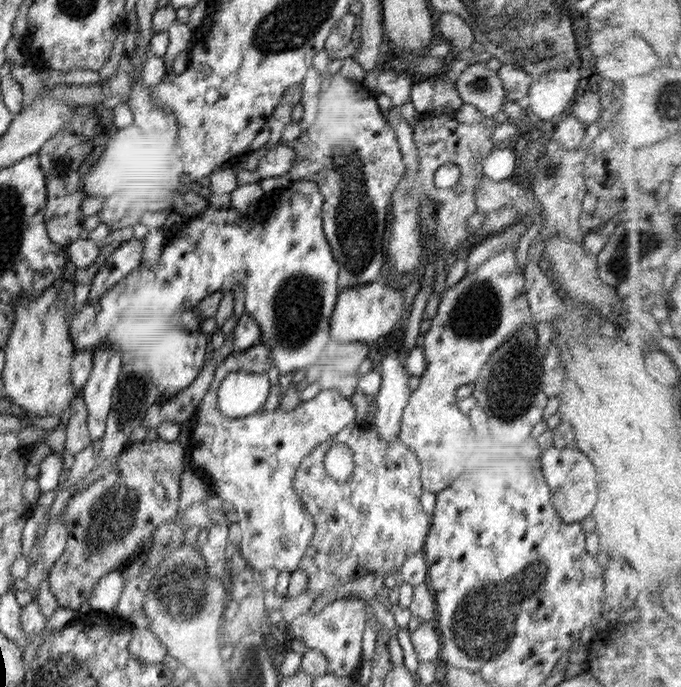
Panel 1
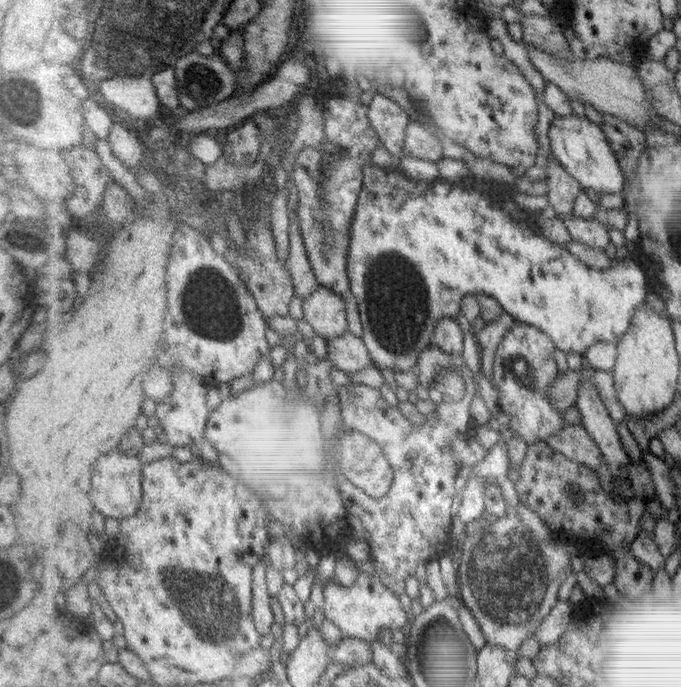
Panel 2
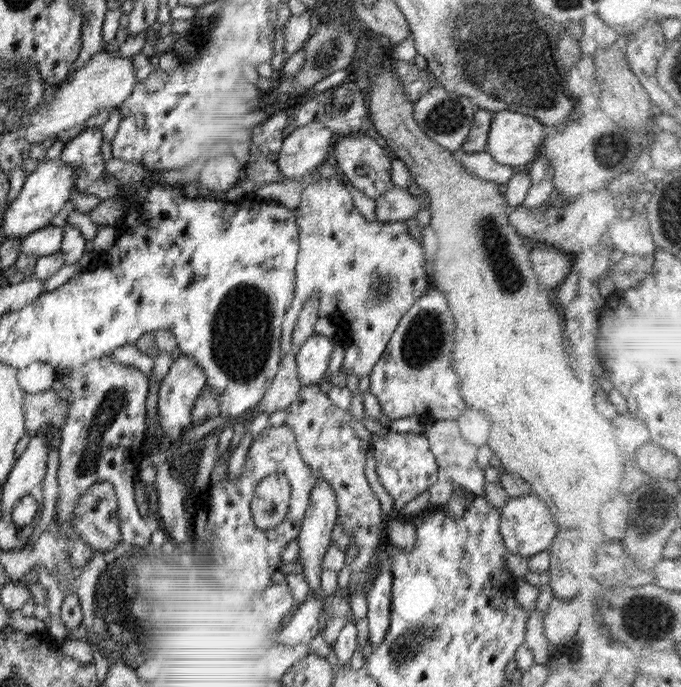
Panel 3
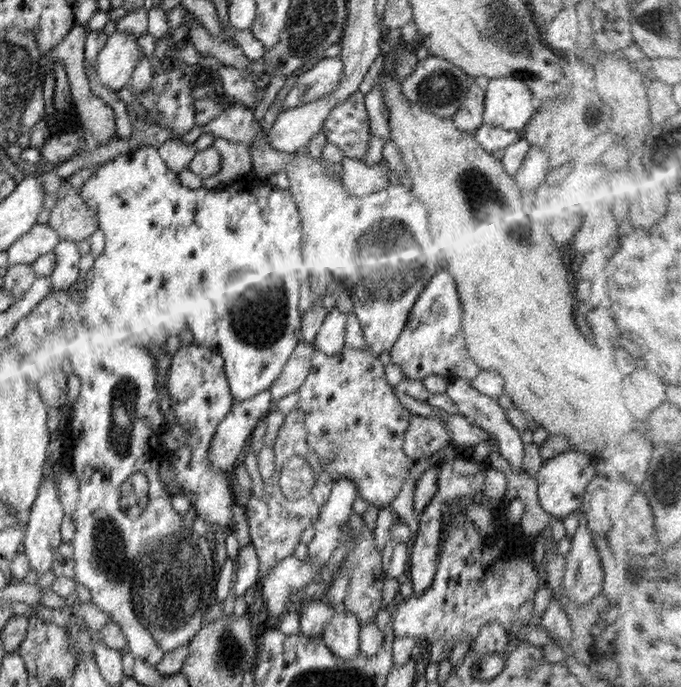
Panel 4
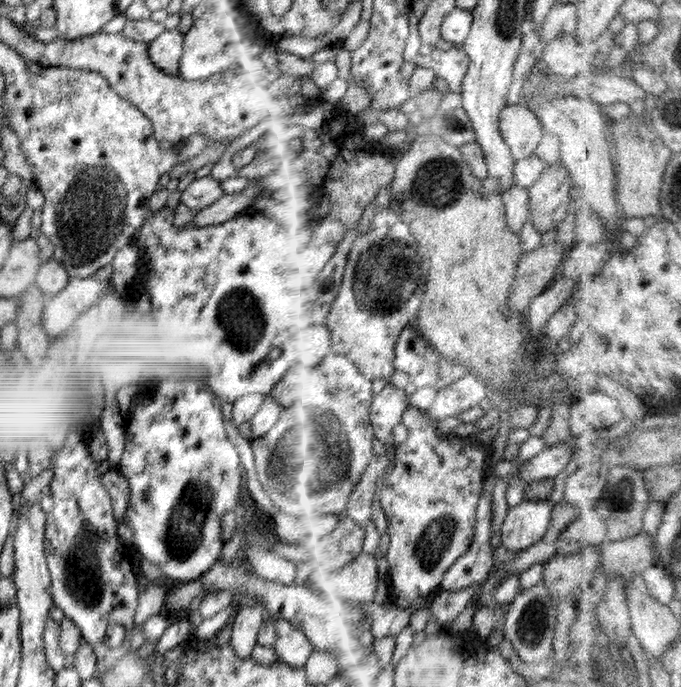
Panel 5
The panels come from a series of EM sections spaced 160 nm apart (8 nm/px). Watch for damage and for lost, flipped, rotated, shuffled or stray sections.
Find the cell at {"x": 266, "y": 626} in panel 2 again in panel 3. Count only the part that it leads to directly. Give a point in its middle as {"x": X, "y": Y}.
{"x": 379, "y": 601}

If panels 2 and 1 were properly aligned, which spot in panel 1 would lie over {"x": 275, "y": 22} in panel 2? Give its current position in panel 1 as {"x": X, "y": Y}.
{"x": 408, "y": 30}

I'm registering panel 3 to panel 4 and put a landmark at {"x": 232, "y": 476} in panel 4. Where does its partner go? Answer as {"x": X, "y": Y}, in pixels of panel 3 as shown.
{"x": 205, "y": 496}

